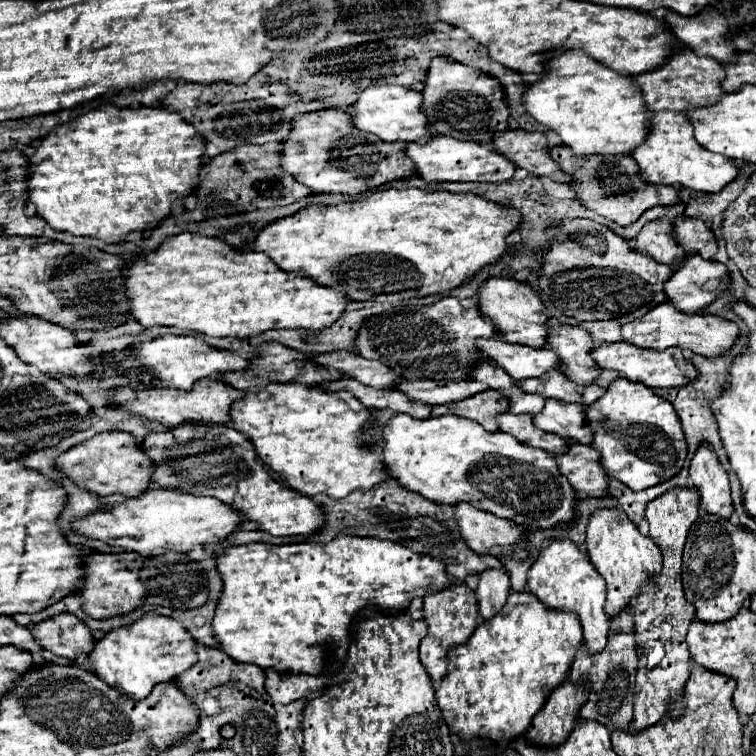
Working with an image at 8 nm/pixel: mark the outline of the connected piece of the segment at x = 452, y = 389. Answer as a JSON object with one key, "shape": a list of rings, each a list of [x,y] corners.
{"shape":[[[407,380],[397,386],[403,394],[407,394],[415,402],[425,404],[451,404],[459,402],[463,398],[471,398],[471,394],[479,394],[487,390],[489,386],[483,386],[483,382],[475,380]]]}

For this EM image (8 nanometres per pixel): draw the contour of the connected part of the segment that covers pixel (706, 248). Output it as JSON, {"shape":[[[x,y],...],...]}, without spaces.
{"shape":[[[677,218],[675,220],[675,240],[687,252],[697,252],[705,260],[711,260],[717,254],[715,234],[699,218]]]}

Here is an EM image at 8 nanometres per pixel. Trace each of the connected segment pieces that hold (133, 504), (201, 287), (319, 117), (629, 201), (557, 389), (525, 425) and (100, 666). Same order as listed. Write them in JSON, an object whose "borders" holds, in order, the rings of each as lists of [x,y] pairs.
{"borders":[[[[147,490],[139,498],[129,498],[109,510],[89,514],[75,522],[75,532],[97,538],[117,550],[133,550],[143,556],[159,556],[165,552],[187,552],[193,546],[215,544],[231,536],[245,518],[239,518],[231,506],[207,496],[193,496],[177,490]]],[[[191,232],[167,238],[163,246],[159,246],[159,250],[135,260],[135,264],[127,270],[125,286],[131,314],[141,326],[145,328],[155,324],[177,326],[183,330],[193,330],[205,336],[219,336],[219,338],[221,336],[249,338],[265,330],[281,330],[281,328],[305,328],[321,332],[333,322],[337,322],[339,314],[343,314],[343,308],[347,308],[353,302],[345,294],[339,294],[339,290],[321,286],[319,282],[307,278],[305,274],[283,272],[263,252],[237,250],[219,238]]],[[[321,110],[321,112],[301,114],[293,120],[293,130],[289,134],[289,140],[283,142],[281,168],[293,174],[297,182],[321,194],[355,196],[365,190],[371,190],[371,182],[367,182],[367,178],[355,178],[355,174],[347,174],[347,170],[343,168],[343,160],[329,154],[331,150],[337,148],[339,140],[349,136],[357,136],[357,130],[347,110]]],[[[557,146],[551,148],[551,158],[561,164],[561,168],[573,176],[571,188],[577,190],[577,198],[593,212],[601,214],[607,220],[617,222],[619,226],[633,224],[645,210],[653,206],[671,206],[675,204],[677,190],[671,186],[655,186],[643,182],[637,162],[631,156],[575,156],[571,150]]],[[[551,370],[543,374],[541,378],[531,378],[531,380],[521,380],[517,382],[519,388],[531,394],[541,394],[545,398],[555,398],[559,402],[575,402],[575,404],[585,404],[589,406],[591,402],[597,402],[597,398],[603,396],[603,386],[597,382],[593,386],[579,386],[571,382],[563,372]]],[[[501,414],[497,418],[499,426],[503,432],[515,436],[519,442],[527,444],[527,446],[533,446],[533,448],[541,448],[545,452],[551,452],[551,454],[565,454],[569,450],[569,442],[563,440],[561,436],[555,436],[555,434],[549,434],[549,432],[543,432],[539,430],[535,424],[533,424],[533,416],[531,414]]],[[[149,612],[139,618],[139,622],[127,628],[117,628],[101,638],[89,654],[89,662],[91,670],[111,688],[133,700],[143,700],[147,694],[151,694],[155,684],[173,682],[183,670],[197,662],[195,646],[195,638],[185,630],[181,622]]]]}

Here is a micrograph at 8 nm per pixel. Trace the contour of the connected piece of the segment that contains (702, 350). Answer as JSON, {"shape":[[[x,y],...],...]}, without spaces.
{"shape":[[[663,302],[651,312],[647,312],[641,320],[633,320],[623,326],[623,338],[629,344],[635,344],[639,348],[651,348],[651,350],[665,350],[671,346],[677,346],[681,350],[691,350],[693,354],[715,358],[725,354],[733,348],[735,340],[739,338],[739,328],[735,322],[729,322],[725,318],[713,316],[713,314],[685,314],[681,310],[675,310],[671,302]]]}

